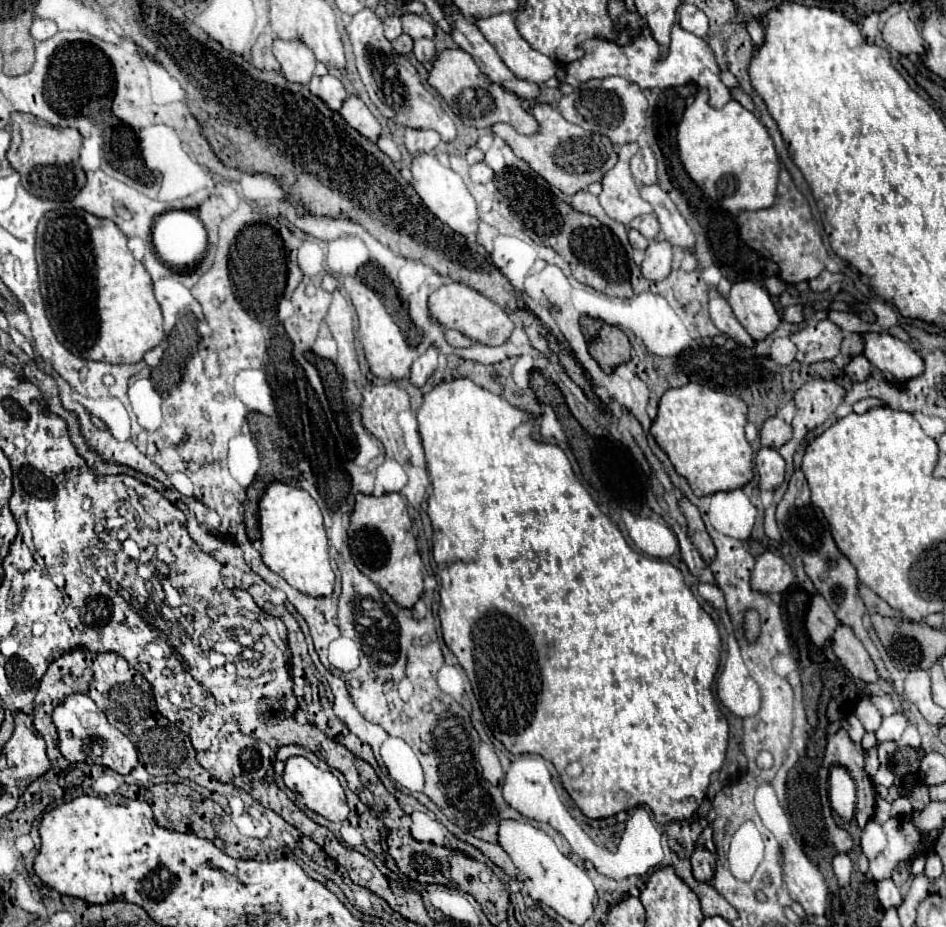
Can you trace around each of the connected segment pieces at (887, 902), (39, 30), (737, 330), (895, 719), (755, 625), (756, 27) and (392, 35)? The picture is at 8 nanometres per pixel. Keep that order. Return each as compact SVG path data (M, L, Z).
M885 878L885 880L877 882L877 898L879 898L879 902L883 904L883 908L899 906L899 904L903 902L901 892L899 892L899 888L893 884L891 878Z
M31 8L31 14L33 14L33 20L31 20L31 26L29 26L29 34L33 38L33 48L35 48L35 59L37 44L43 42L45 38L53 38L57 34L57 26L53 20L43 20L34 13L34 8Z
M709 288L709 312L711 312L711 320L713 324L727 334L729 338L733 338L737 344L753 348L753 338L745 332L745 328L739 324L739 320L735 318L731 306L727 304L725 298L721 298L713 288Z
M895 712L889 718L883 718L881 726L875 730L877 746L883 742L897 742L907 726L909 726L909 718L905 718L903 712Z
M747 610L745 612L745 620L743 620L743 630L745 630L745 640L747 642L755 642L757 636L759 636L759 630L761 630L761 620L759 620L759 614L757 610Z
M750 20L749 22L747 22L746 30L756 46L760 46L763 44L764 30L757 20Z
M387 16L387 20L385 20L385 38L389 38L389 42L393 42L399 36L401 36L401 20Z

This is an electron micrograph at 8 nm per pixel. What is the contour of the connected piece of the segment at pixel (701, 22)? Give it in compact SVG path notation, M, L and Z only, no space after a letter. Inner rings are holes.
M681 4L681 8L679 8L679 24L681 24L683 30L693 32L697 36L707 36L707 32L709 32L707 16L697 6Z

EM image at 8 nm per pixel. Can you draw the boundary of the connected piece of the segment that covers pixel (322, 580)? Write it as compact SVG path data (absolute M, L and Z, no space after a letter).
M281 482L269 484L259 502L259 524L263 544L261 556L269 570L285 578L285 582L289 582L295 590L313 598L327 598L333 594L335 574L331 570L321 510L303 488L293 488Z

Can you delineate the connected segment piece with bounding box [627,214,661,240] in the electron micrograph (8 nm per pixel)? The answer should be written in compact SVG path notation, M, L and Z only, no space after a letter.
M645 214L645 216L637 216L635 220L631 220L629 224L627 224L627 228L635 228L635 230L639 230L647 240L651 240L651 238L655 238L657 234L659 234L659 222L657 222L657 218L653 216L653 214Z

